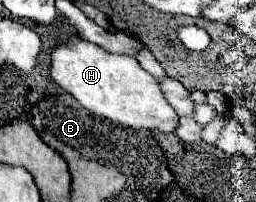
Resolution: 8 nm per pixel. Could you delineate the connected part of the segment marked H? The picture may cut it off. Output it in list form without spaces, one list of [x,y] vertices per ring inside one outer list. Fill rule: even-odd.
[[[73,38],[67,44],[57,46],[51,60],[51,78],[89,112],[129,128],[175,134],[179,126],[177,112],[163,98],[159,82],[147,70],[143,70],[135,58],[117,56],[87,40]]]

